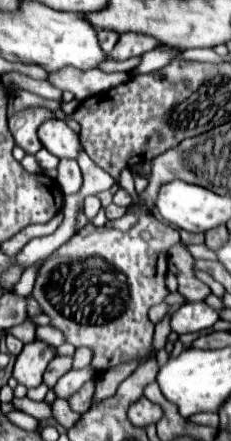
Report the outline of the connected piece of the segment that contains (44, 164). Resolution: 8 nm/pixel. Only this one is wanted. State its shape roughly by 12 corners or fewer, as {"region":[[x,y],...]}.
{"region":[[47,149],[35,153],[43,171],[57,169],[59,159]]}

